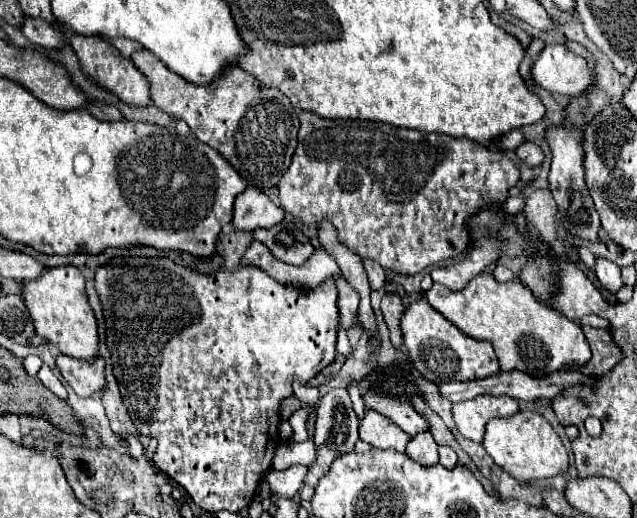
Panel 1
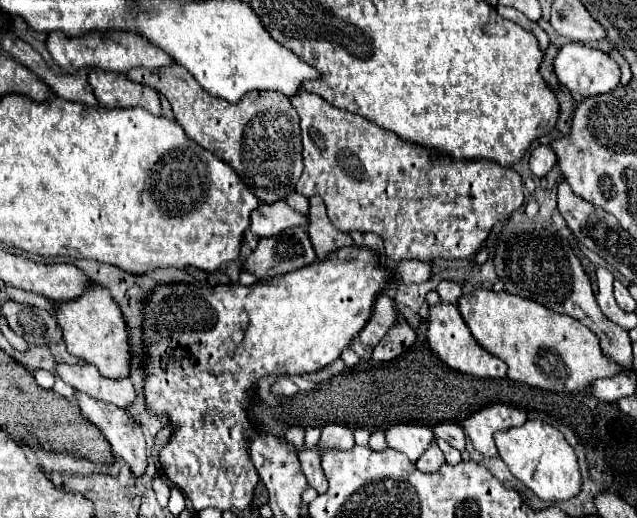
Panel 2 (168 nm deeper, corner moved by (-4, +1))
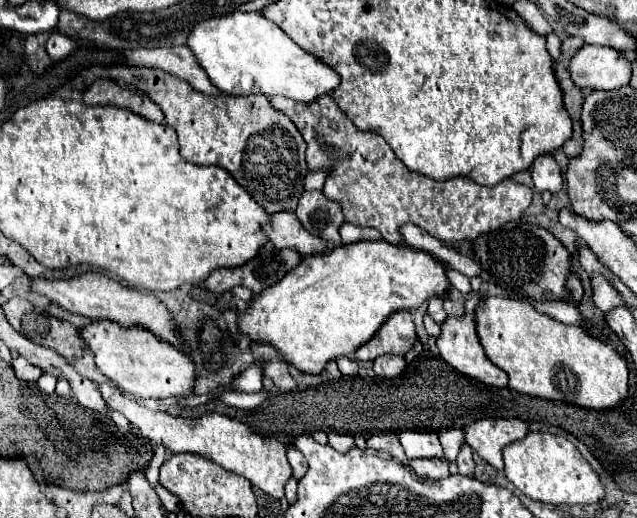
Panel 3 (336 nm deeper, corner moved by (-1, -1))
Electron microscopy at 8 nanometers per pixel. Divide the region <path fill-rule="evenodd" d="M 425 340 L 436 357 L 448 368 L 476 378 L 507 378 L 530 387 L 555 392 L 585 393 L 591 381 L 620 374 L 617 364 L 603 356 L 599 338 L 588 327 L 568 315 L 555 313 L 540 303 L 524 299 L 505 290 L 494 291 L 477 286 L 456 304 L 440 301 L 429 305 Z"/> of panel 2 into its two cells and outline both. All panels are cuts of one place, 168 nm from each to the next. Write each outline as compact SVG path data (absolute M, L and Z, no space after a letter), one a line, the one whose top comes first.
M478 285L456 304L477 343L506 363L511 381L548 391L585 393L591 381L620 374L617 364L603 356L599 338L588 327L531 299Z
M440 301L437 304L429 305L428 314L425 340L442 364L448 365L448 368L454 369L456 372L476 378L498 380L506 377L506 363L496 355L488 353L477 343L459 314L457 304Z

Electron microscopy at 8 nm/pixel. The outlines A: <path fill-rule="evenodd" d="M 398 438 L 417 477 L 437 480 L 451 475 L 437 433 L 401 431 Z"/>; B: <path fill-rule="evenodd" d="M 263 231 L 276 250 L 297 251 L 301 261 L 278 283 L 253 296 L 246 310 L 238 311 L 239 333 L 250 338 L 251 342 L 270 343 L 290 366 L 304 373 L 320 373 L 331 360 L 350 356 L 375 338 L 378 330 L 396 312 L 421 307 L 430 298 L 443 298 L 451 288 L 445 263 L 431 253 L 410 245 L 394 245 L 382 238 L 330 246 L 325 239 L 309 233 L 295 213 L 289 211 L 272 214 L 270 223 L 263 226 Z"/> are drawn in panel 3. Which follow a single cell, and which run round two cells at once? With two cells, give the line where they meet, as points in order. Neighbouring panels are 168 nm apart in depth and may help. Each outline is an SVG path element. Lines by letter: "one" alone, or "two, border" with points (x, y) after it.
A: two, border (444, 459), (419, 457), (409, 460)
B: two, border (330, 246), (323, 253), (308, 254), (301, 258)

